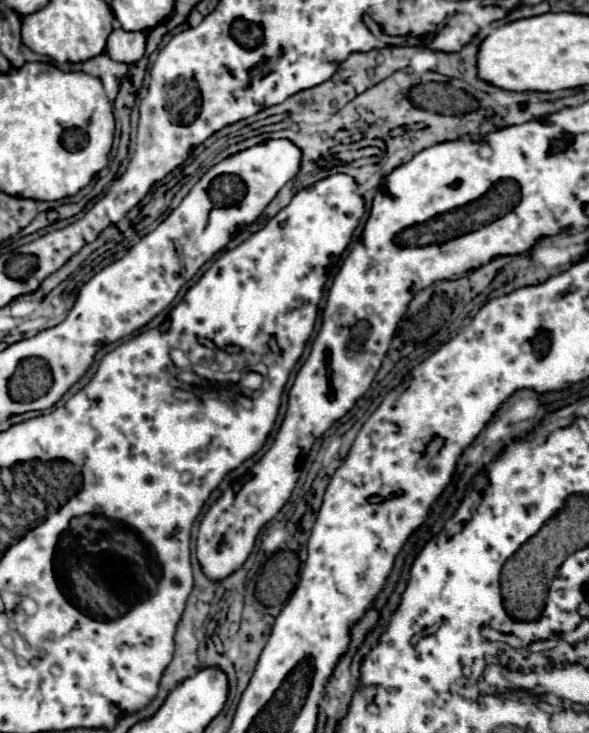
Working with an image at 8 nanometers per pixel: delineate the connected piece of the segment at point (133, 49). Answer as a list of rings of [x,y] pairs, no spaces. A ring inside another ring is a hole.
[[[115,29],[109,39],[107,39],[107,49],[109,57],[113,61],[121,63],[135,63],[145,55],[145,33],[143,31],[125,31],[125,29]]]

